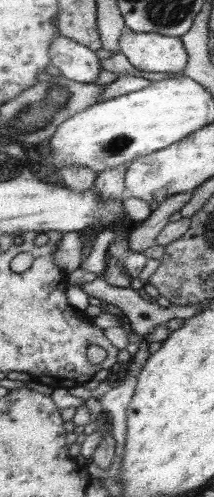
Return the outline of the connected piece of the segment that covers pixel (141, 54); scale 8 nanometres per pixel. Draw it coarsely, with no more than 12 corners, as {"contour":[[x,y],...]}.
{"contour":[[127,31],[119,53],[139,71],[183,73],[179,37]]}

